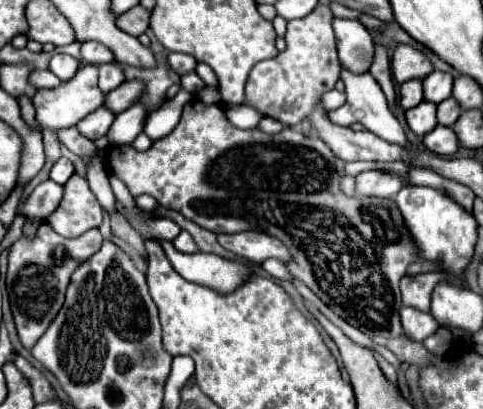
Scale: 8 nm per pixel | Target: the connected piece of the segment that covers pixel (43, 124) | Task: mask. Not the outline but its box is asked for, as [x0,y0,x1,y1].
[33,65,103,129]

